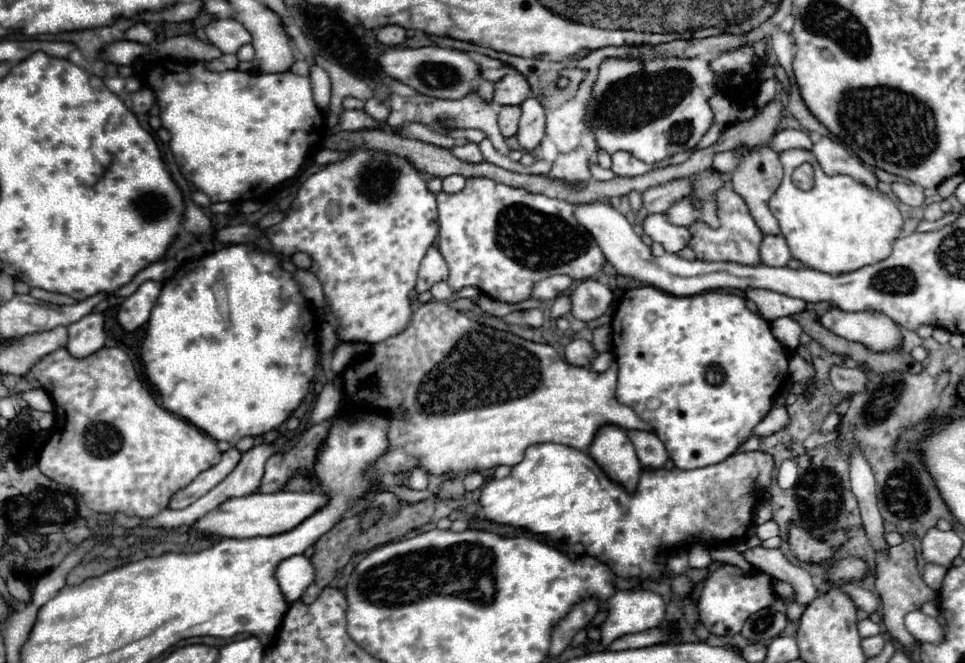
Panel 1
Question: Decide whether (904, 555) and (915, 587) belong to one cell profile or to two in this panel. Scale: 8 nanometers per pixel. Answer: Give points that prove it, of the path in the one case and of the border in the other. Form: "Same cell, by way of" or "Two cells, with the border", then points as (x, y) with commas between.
Same cell, by way of (911, 571)

